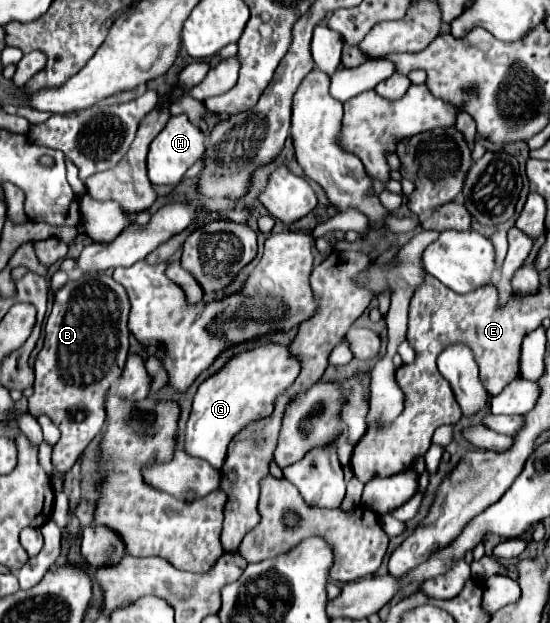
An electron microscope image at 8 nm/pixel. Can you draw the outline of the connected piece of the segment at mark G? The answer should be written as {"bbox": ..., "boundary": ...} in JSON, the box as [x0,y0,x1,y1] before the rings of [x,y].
{"bbox":[186,343,300,469],"boundary":[[[262,343],[250,351],[236,353],[228,363],[212,377],[200,383],[192,413],[186,425],[186,453],[208,461],[214,469],[220,469],[226,459],[228,443],[246,423],[254,423],[272,413],[272,401],[292,385],[300,373],[300,361],[290,355],[286,345]]]}

